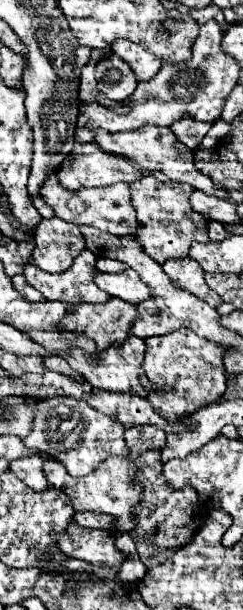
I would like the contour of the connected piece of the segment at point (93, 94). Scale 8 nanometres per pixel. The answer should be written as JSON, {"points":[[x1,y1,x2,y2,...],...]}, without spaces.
{"points":[[94,49,92,55,90,55,90,61,86,65,86,69,82,71,82,77,80,77,80,95,78,95,78,99,82,103,96,103,98,101,100,91,98,91,98,83,94,79,94,65,96,65,96,61,102,59,100,55,102,53,98,49]]}

